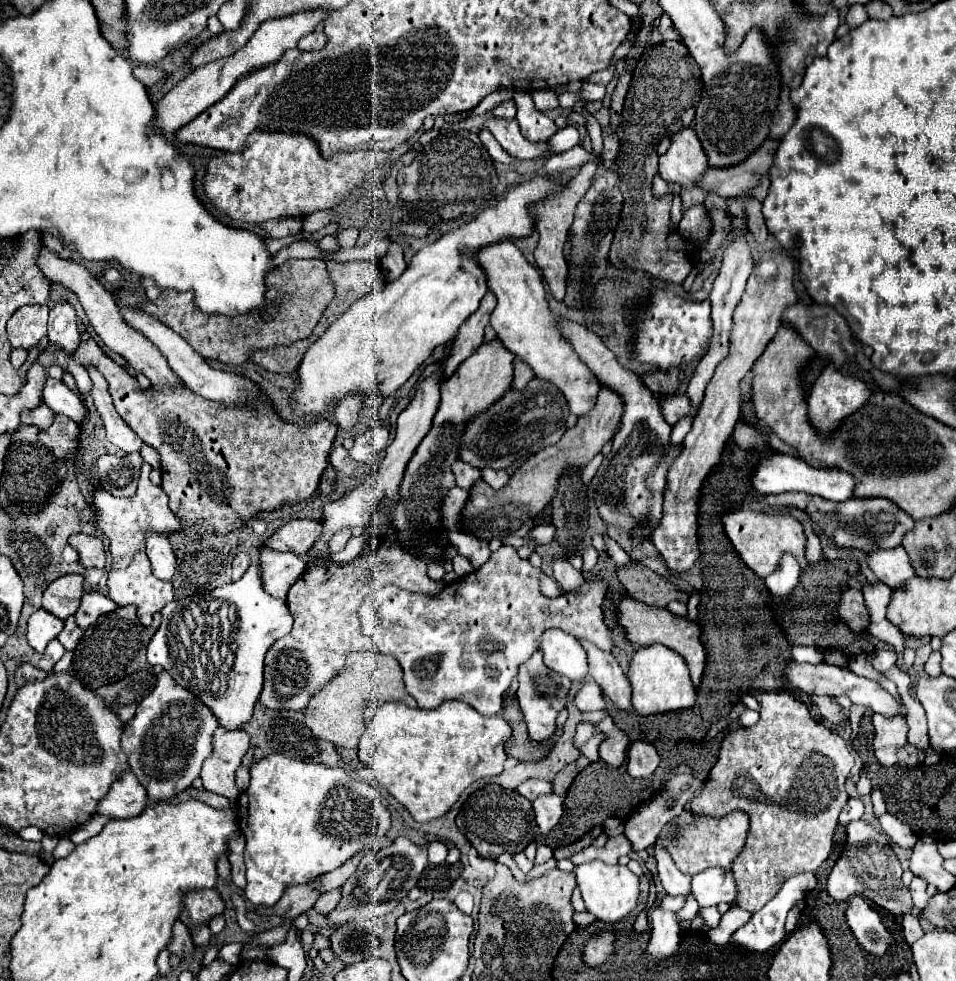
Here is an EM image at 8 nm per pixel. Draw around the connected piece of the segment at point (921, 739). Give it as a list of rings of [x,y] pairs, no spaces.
[[[899,685],[905,705],[909,707],[909,715],[907,715],[907,723],[909,723],[909,743],[919,747],[919,749],[927,749],[929,747],[929,737],[927,737],[927,721],[925,721],[925,711],[919,705],[919,701],[911,695],[909,685]]]

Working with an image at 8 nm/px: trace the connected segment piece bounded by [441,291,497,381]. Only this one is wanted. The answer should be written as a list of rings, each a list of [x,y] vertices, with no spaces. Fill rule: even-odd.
[[[489,291],[489,293],[483,297],[479,309],[461,325],[457,337],[453,339],[451,351],[449,351],[449,355],[445,357],[445,361],[443,361],[441,381],[445,381],[447,377],[451,377],[451,375],[457,371],[457,367],[459,367],[469,355],[473,355],[473,353],[481,347],[483,337],[485,337],[483,329],[485,329],[485,325],[489,323],[489,317],[491,317],[491,311],[495,309],[495,305],[497,305],[497,299],[495,299],[495,295]]]

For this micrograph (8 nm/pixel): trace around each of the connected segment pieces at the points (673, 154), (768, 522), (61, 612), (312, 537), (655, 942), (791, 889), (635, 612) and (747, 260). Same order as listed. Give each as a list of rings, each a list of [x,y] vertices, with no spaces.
[[[687,127],[687,129],[681,129],[679,133],[671,135],[671,145],[669,145],[667,153],[659,157],[659,173],[661,173],[663,179],[679,183],[683,187],[683,191],[681,191],[681,213],[685,213],[693,205],[703,205],[707,193],[703,189],[695,187],[695,183],[701,179],[701,175],[705,173],[707,167],[709,167],[707,155],[705,155],[705,151],[703,151],[703,147],[701,147],[693,129]]]
[[[741,505],[741,507],[731,507],[721,517],[721,521],[723,521],[725,535],[731,539],[733,547],[737,549],[737,553],[741,555],[745,565],[759,577],[767,577],[777,567],[777,561],[781,559],[781,555],[787,551],[795,553],[795,557],[801,561],[801,569],[807,567],[807,559],[803,555],[807,539],[805,539],[801,523],[797,519],[793,519],[789,515],[771,515],[771,513],[763,513],[763,511],[751,511],[749,507]]]
[[[63,575],[55,579],[43,593],[43,609],[53,613],[59,619],[67,619],[79,607],[83,595],[83,577],[81,575]]]
[[[293,519],[281,525],[271,537],[267,537],[265,545],[275,551],[291,551],[295,555],[307,555],[311,545],[321,535],[321,521],[313,519]]]
[[[657,905],[651,911],[651,929],[653,931],[651,931],[651,941],[647,947],[645,961],[659,961],[675,955],[679,949],[679,933],[681,933],[675,913],[663,911],[661,905]]]
[[[807,872],[795,875],[783,885],[783,889],[761,909],[757,911],[733,937],[731,937],[731,943],[735,943],[735,947],[743,947],[747,951],[757,951],[757,953],[763,953],[767,949],[771,949],[773,945],[781,943],[785,939],[785,917],[787,917],[787,911],[795,905],[797,899],[803,899],[805,895],[814,889],[817,885],[817,878],[814,873]]]
[[[625,597],[619,605],[617,605],[617,621],[619,625],[625,629],[627,639],[631,643],[637,645],[651,645],[651,643],[661,643],[673,651],[677,651],[685,663],[689,665],[689,673],[695,685],[701,683],[703,677],[703,669],[705,669],[705,647],[699,641],[699,627],[687,619],[687,617],[679,617],[673,615],[669,609],[665,607],[655,607],[655,605],[647,605],[643,601],[635,601],[631,597]]]
[[[735,237],[725,253],[723,253],[723,265],[721,265],[721,273],[719,277],[715,279],[713,283],[713,291],[711,291],[711,325],[713,325],[713,333],[711,333],[711,345],[707,349],[707,353],[701,357],[689,385],[687,385],[687,397],[691,401],[691,405],[695,405],[695,409],[701,405],[701,399],[703,399],[703,393],[705,393],[705,387],[707,383],[711,381],[713,373],[715,373],[715,367],[723,361],[723,357],[727,355],[727,345],[729,345],[729,329],[733,325],[731,321],[731,315],[733,315],[733,309],[735,305],[739,303],[739,297],[743,295],[743,289],[745,289],[745,283],[747,283],[747,277],[751,275],[753,271],[753,259],[751,259],[751,251],[749,251],[749,243],[747,243],[747,237]]]

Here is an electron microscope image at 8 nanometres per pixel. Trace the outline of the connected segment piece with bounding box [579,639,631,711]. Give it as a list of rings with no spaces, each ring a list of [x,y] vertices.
[[[579,639],[579,643],[587,651],[589,677],[603,689],[603,693],[615,703],[617,709],[631,711],[631,685],[613,653],[595,649],[595,645],[583,639]]]

